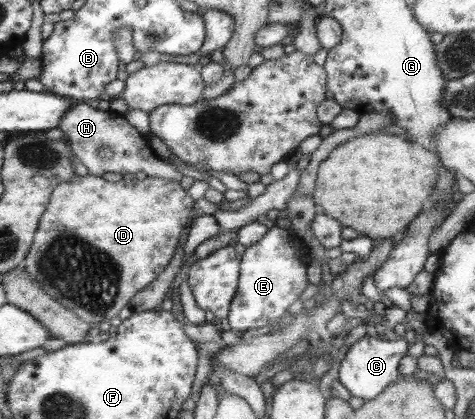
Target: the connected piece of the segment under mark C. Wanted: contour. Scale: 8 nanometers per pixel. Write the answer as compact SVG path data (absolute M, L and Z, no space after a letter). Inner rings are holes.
M364 336L353 343L347 350L345 358L339 365L339 380L350 392L351 396L361 397L361 399L372 400L380 395L385 388L398 381L401 377L399 373L399 361L407 354L409 342L405 338L375 338Z

